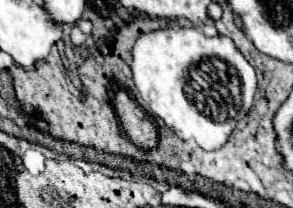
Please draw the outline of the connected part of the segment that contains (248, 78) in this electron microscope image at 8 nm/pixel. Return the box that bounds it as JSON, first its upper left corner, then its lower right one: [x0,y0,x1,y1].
[132,27,256,151]

